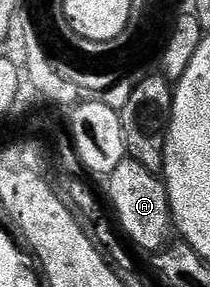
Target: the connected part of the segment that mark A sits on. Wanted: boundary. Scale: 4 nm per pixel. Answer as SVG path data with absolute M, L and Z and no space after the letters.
M126 158L119 162L119 166L115 166L115 170L107 177L107 184L109 184L110 200L108 200L108 203L111 205L111 208L111 203L113 203L113 208L117 211L115 220L119 225L120 231L126 237L129 235L139 247L146 248L149 254L156 254L165 248L171 240L171 237L169 237L169 228L171 232L171 217L169 214L169 195L165 189L164 179L158 173L147 170L147 166L139 166L139 162Z

